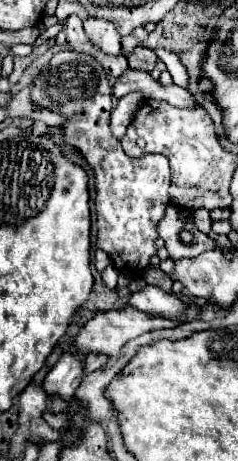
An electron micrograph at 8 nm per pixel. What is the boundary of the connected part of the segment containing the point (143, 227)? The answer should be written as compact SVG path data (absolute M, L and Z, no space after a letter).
M62 50L52 56L48 68L40 72L30 90L32 104L48 108L64 118L60 126L64 142L78 150L94 172L96 206L96 246L110 254L112 264L128 278L140 276L156 254L158 222L170 202L170 166L160 154L130 158L118 138L110 132L112 88L100 62L90 54Z

